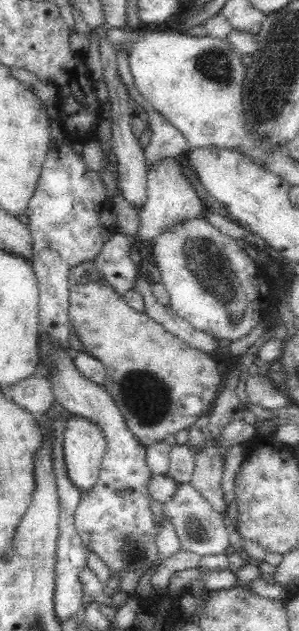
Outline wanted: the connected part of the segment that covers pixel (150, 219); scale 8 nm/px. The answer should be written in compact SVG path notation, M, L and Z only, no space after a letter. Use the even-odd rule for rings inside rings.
M169 157L157 161L148 168L147 175L147 200L141 207L139 214L139 228L135 236L135 244L148 243L153 245L157 237L176 224L184 220L202 217L206 203L198 197L192 189L186 177L182 174L182 167L176 162L176 158Z

